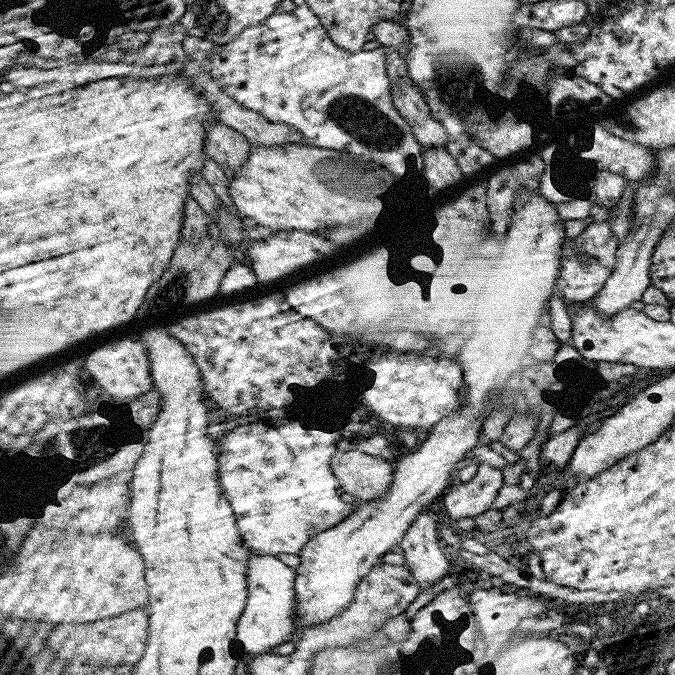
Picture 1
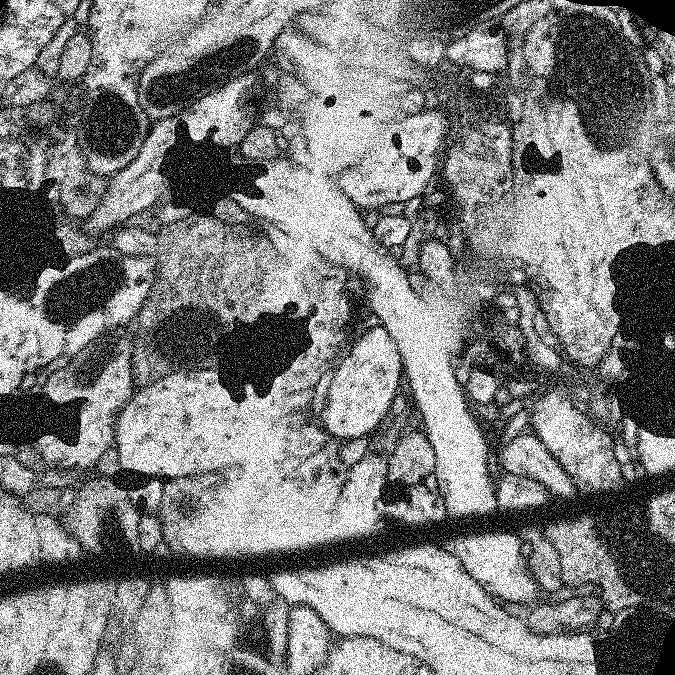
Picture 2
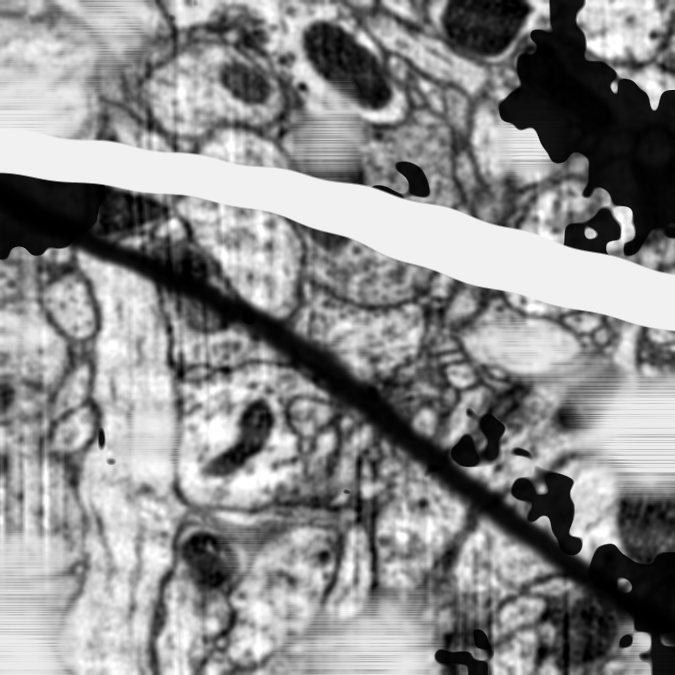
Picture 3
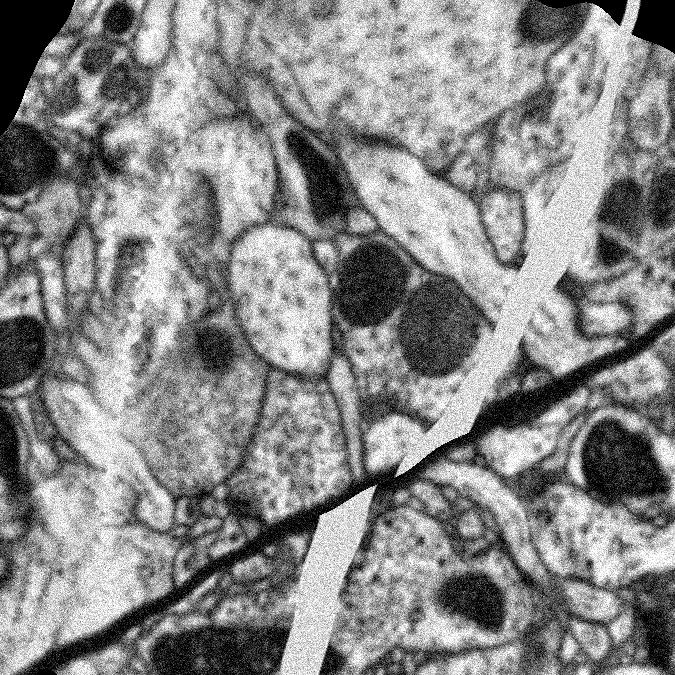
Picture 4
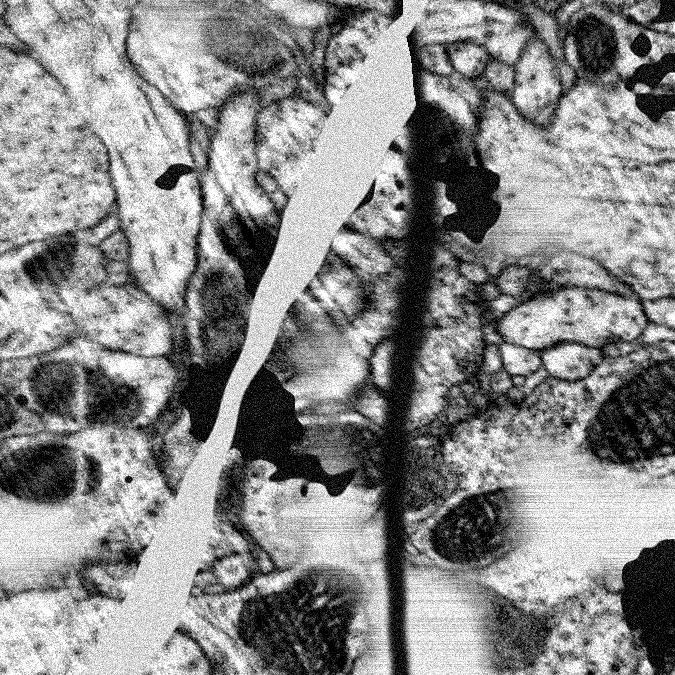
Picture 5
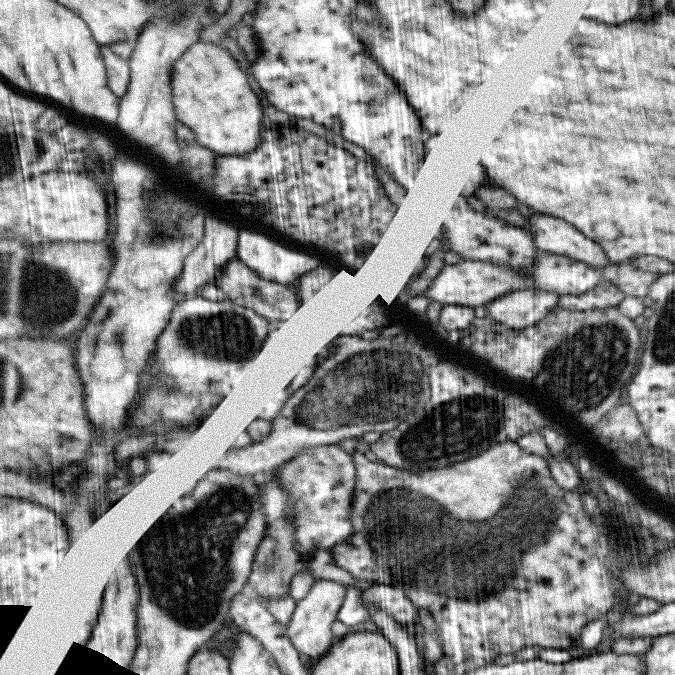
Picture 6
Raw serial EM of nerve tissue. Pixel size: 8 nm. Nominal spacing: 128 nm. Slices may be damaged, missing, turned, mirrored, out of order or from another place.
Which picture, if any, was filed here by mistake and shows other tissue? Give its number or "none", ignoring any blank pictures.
none

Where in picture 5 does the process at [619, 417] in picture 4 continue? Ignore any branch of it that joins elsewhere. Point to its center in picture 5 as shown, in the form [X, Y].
[289, 641]

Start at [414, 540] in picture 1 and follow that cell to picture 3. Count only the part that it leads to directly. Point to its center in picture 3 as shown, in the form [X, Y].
[350, 595]

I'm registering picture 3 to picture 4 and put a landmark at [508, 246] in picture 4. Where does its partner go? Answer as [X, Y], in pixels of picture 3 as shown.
[84, 323]

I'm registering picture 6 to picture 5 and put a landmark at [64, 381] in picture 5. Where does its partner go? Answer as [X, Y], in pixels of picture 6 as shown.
[0, 269]

